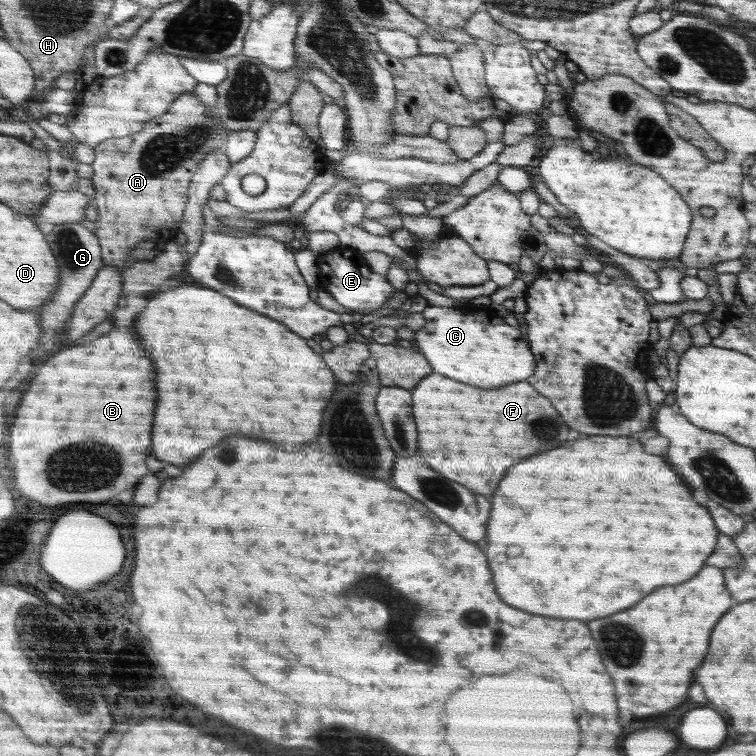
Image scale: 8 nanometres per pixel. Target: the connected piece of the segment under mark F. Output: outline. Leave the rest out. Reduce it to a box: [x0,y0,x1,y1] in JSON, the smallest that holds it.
[414,374,568,496]

